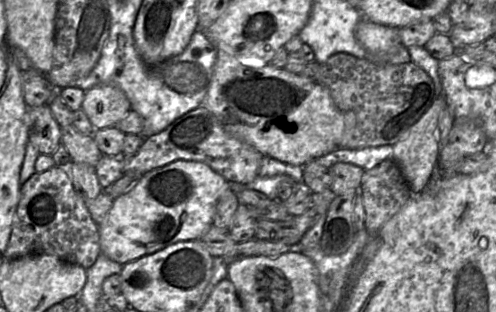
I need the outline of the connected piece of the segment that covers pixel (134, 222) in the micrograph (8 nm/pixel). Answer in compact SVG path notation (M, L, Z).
M178 160L153 169L133 185L129 191L114 199L112 208L99 224L101 252L121 265L177 242L199 240L213 223L219 198L230 189L229 182L222 175L207 164L192 160Z

